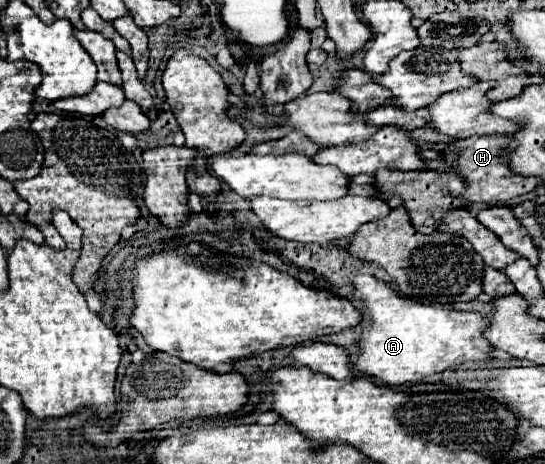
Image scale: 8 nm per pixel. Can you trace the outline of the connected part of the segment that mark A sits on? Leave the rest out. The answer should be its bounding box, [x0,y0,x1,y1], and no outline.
[353,275,493,387]

